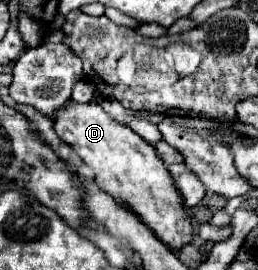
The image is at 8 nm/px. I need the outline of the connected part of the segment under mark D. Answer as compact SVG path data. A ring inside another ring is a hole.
M68 101L66 109L58 113L54 129L58 137L68 143L88 167L92 167L96 185L112 195L120 205L136 213L148 229L162 237L162 243L170 249L180 249L186 243L192 243L192 217L184 207L180 189L174 185L168 167L150 143L136 135L128 125L114 121L98 103L80 105Z

